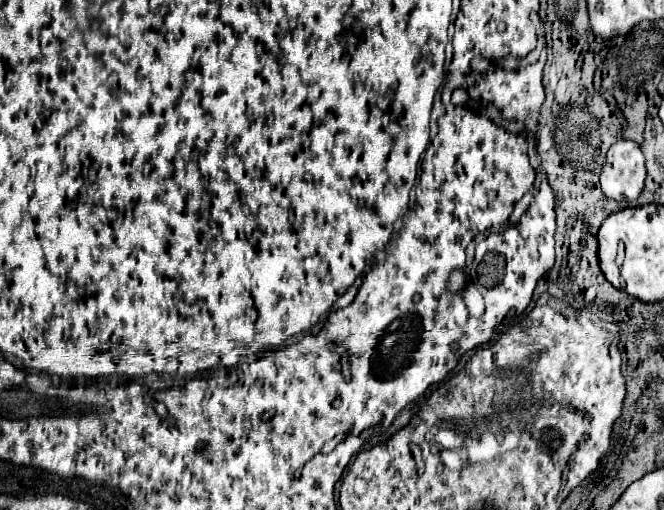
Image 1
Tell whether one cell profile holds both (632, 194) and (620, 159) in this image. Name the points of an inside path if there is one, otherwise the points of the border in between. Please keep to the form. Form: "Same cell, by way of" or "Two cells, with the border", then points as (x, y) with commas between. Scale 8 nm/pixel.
Same cell, by way of (626, 175)

